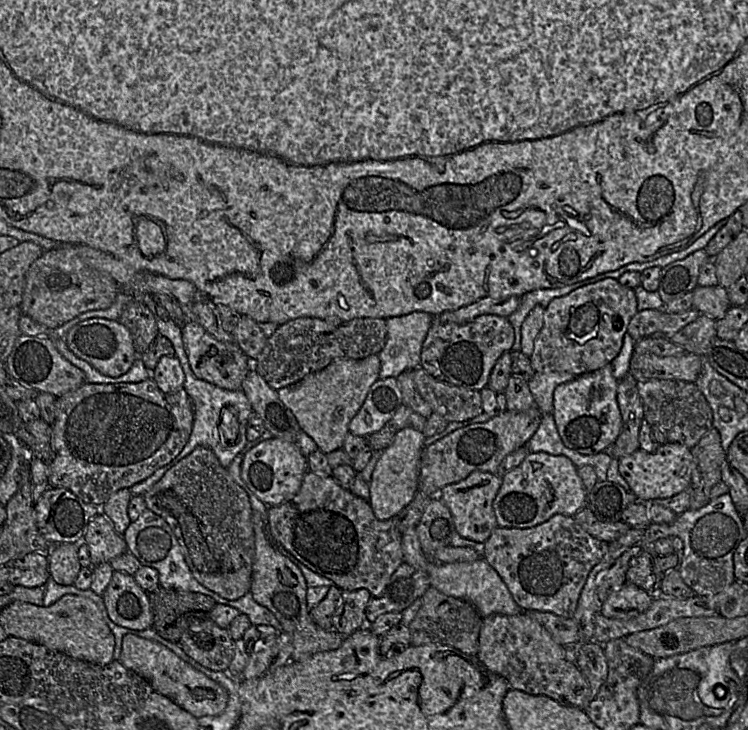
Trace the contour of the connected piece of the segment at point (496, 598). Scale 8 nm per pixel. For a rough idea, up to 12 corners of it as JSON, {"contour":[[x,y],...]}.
{"contour":[[414,530],[402,534],[404,562],[430,586],[471,603],[483,618],[523,612],[483,557],[437,563]]}

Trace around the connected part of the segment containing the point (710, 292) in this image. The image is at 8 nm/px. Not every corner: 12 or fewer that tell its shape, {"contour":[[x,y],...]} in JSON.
{"contour":[[719,284],[697,286],[692,308],[714,320],[732,307]]}

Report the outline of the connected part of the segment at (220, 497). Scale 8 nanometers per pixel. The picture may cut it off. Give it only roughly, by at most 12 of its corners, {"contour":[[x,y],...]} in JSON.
{"contour":[[196,447],[145,492],[199,583],[249,593],[252,506]]}

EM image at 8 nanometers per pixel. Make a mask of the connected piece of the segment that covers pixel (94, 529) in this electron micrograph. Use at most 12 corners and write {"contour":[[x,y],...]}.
{"contour":[[102,513],[83,539],[94,565],[128,551],[123,536]]}

